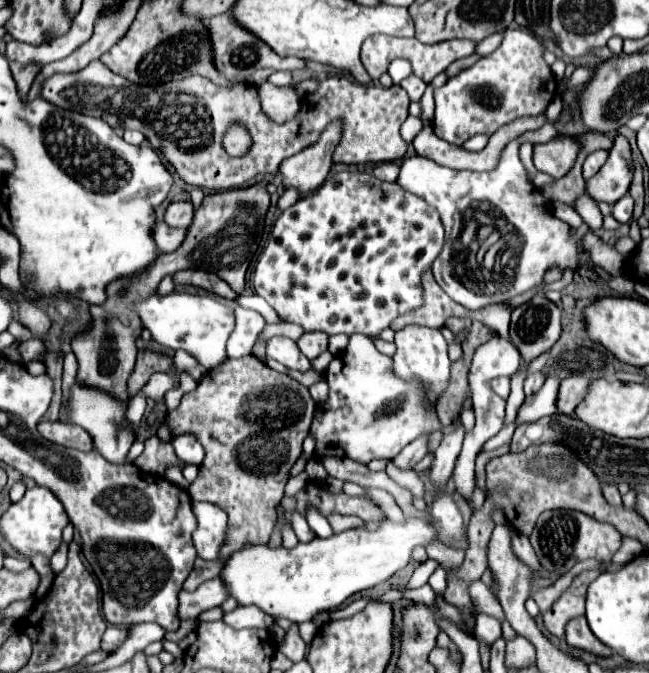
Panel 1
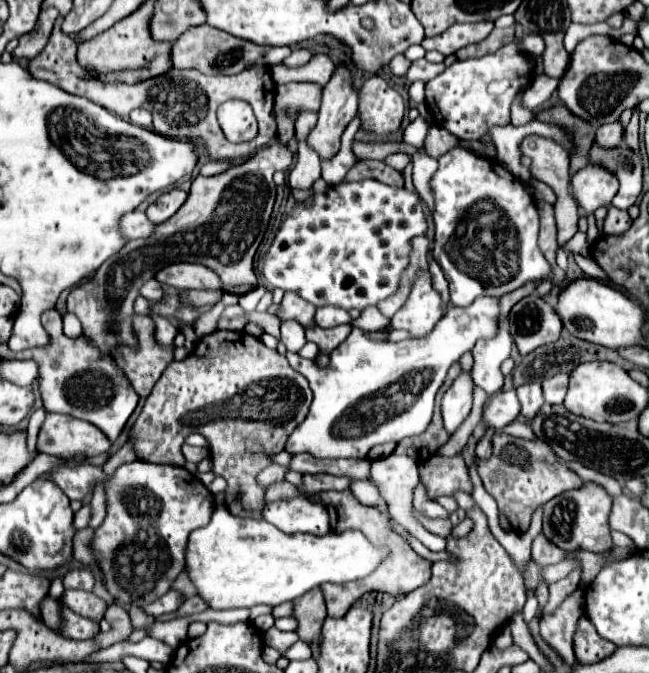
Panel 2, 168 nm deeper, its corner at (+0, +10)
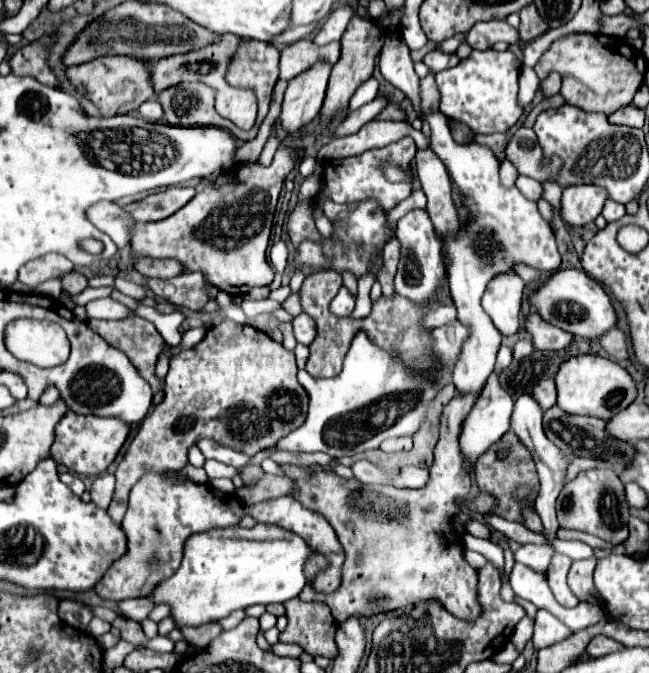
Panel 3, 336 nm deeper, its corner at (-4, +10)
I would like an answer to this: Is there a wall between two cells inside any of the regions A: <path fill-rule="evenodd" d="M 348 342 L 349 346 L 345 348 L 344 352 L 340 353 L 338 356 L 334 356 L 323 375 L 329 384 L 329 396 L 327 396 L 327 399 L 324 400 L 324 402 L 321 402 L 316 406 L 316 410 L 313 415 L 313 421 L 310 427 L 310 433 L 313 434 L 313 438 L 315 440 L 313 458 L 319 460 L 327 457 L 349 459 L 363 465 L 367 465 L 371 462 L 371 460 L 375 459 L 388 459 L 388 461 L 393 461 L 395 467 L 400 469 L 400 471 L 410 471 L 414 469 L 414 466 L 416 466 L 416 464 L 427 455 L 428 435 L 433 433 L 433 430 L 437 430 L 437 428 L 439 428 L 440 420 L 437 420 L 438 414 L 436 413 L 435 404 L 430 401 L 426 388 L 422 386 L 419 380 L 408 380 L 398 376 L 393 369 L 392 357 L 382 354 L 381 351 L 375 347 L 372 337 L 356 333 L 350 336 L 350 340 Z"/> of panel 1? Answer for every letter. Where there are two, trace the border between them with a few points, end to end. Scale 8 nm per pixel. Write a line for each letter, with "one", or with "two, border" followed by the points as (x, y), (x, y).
A: two, border (427, 435), (419, 436), (411, 441), (393, 460)

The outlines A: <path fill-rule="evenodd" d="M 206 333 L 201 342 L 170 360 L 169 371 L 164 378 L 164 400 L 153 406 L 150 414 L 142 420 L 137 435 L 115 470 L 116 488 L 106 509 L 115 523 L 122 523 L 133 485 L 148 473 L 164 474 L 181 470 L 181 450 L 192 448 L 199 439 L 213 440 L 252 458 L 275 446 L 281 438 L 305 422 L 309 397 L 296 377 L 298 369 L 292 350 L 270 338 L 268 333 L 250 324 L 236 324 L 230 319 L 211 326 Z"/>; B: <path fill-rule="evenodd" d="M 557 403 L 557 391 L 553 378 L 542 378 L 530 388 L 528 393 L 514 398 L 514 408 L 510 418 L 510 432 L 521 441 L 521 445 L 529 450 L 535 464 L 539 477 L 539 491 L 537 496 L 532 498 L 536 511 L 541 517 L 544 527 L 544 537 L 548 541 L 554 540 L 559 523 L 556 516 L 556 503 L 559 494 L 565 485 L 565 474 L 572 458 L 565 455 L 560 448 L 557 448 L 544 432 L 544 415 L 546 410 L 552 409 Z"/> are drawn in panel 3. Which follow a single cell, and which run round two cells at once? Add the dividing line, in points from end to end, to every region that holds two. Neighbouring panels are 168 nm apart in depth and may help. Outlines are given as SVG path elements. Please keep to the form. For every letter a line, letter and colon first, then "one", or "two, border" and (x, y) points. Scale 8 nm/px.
A: one
B: two, border (529, 392), (537, 402), (545, 411)

